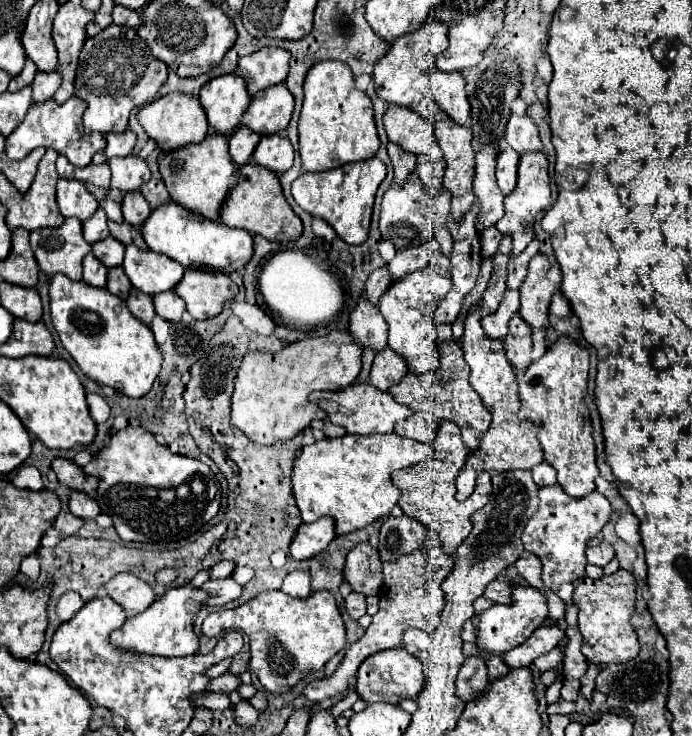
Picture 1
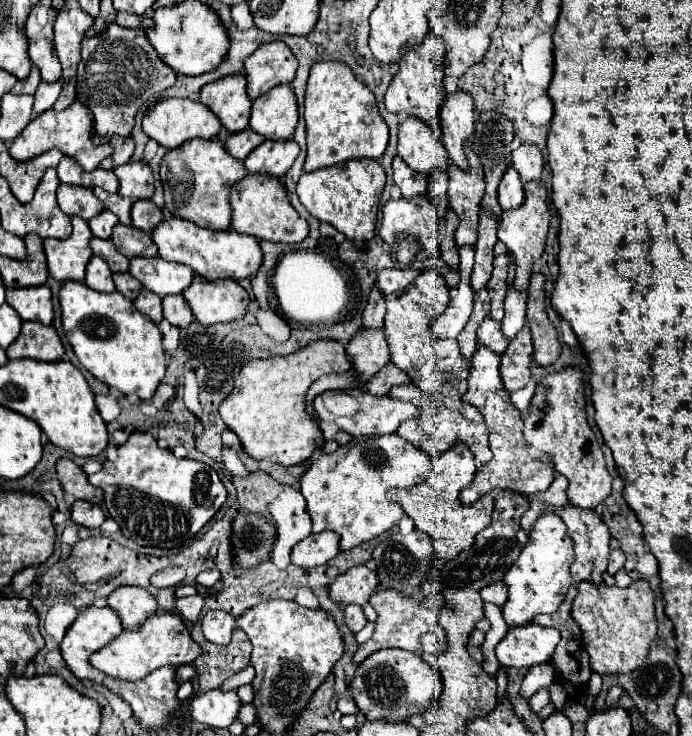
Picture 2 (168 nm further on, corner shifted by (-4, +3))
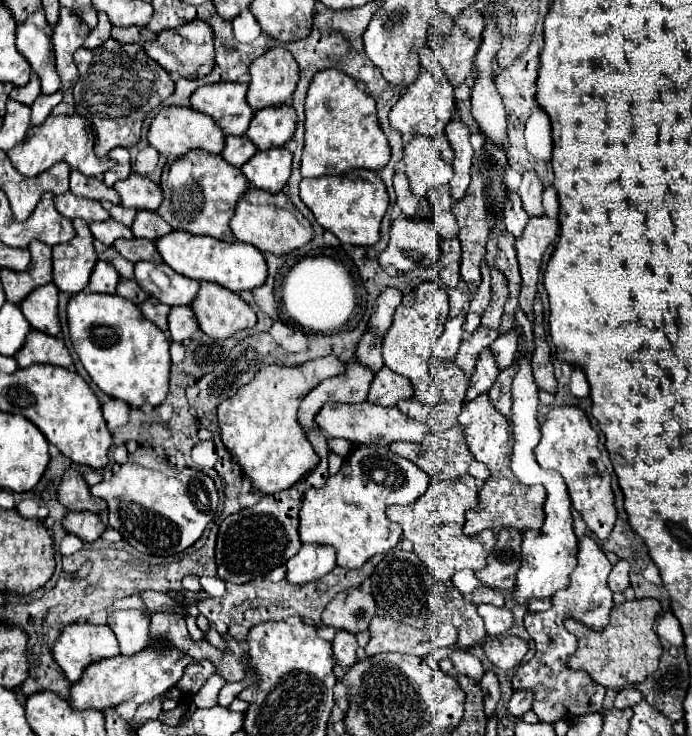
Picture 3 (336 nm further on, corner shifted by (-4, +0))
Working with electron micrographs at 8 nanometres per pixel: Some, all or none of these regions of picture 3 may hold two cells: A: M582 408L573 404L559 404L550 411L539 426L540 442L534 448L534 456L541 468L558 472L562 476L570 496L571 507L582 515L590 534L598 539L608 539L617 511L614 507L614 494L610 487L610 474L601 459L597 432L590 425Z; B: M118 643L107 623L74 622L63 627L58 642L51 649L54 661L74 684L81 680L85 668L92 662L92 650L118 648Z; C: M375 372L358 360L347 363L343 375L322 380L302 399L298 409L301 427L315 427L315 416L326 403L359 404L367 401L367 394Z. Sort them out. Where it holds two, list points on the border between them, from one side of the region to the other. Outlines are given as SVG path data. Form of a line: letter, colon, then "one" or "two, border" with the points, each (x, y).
A: one
B: one
C: one

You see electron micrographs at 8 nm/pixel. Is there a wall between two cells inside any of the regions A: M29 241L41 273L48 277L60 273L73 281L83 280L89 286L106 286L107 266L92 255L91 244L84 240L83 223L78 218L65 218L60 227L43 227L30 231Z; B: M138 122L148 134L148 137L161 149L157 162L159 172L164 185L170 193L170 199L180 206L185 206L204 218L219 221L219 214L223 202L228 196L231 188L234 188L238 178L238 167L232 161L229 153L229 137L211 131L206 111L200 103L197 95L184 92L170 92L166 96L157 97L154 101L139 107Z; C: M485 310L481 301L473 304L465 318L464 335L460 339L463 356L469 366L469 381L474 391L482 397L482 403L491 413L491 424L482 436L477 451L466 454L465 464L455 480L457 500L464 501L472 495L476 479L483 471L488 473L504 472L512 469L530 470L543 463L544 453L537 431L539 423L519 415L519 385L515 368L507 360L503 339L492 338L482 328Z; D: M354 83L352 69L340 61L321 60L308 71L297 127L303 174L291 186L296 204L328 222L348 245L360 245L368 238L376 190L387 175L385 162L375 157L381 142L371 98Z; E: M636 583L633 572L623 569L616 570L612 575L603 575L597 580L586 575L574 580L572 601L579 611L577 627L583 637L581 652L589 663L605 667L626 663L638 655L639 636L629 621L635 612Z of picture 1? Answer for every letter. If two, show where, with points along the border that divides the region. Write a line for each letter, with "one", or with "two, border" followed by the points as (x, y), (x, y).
A: two, border (90, 253), (82, 259), (83, 279)
B: two, border (210, 130), (198, 142), (187, 143), (168, 151), (161, 151)
C: one
D: two, border (374, 157), (343, 163), (337, 167), (316, 172), (303, 171)
E: one

